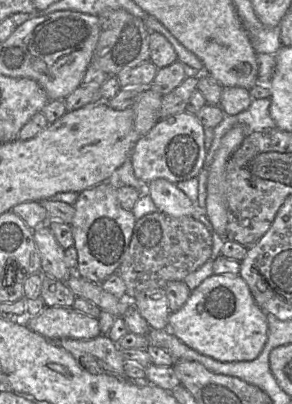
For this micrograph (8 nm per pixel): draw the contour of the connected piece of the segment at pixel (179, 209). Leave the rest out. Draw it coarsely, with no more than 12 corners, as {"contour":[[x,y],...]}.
{"contour":[[163,178],[148,183],[158,211],[173,217],[199,213],[178,187]]}

